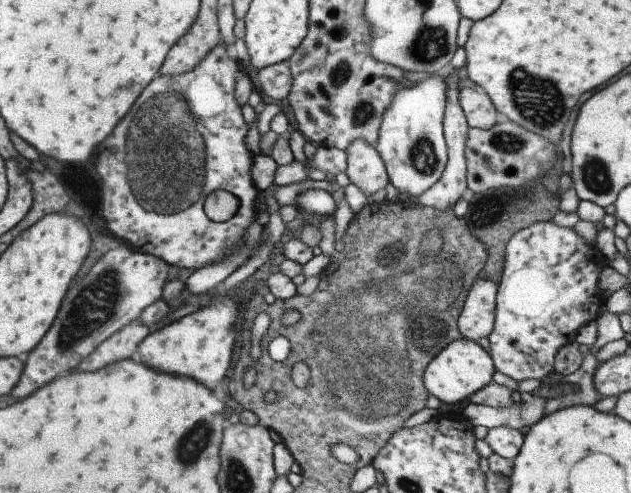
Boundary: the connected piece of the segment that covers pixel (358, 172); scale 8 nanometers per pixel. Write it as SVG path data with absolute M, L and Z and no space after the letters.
M354 141L348 153L348 170L346 171L351 183L355 184L365 194L375 195L377 191L389 185L388 167L381 157L380 151L371 143Z

